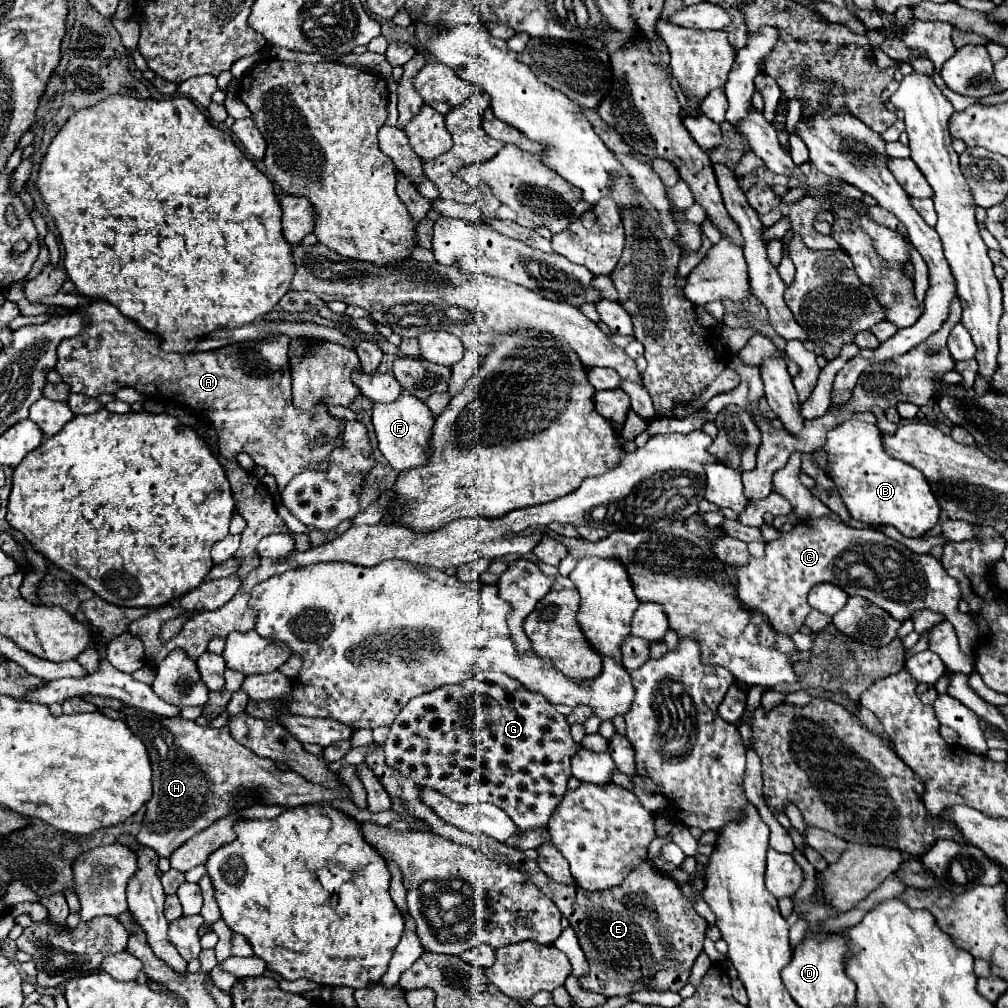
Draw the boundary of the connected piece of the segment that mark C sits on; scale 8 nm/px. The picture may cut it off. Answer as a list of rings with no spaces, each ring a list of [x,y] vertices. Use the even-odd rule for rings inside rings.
[[[825,516],[817,518],[817,520],[803,520],[797,526],[793,526],[787,534],[781,534],[779,540],[769,542],[765,546],[765,558],[753,560],[749,566],[737,568],[737,580],[739,580],[739,586],[737,586],[739,600],[743,604],[747,604],[749,608],[757,608],[759,612],[763,612],[769,618],[771,626],[781,634],[795,634],[803,626],[807,614],[811,612],[811,606],[807,602],[809,590],[819,582],[833,582],[833,584],[841,586],[849,596],[861,596],[863,594],[865,600],[887,610],[899,622],[911,618],[913,612],[923,610],[923,608],[929,608],[933,612],[941,612],[955,626],[961,650],[969,656],[973,654],[973,644],[977,640],[977,624],[971,620],[969,614],[961,614],[957,610],[957,604],[961,600],[959,598],[959,584],[955,584],[955,580],[951,580],[951,576],[947,576],[947,572],[943,572],[943,566],[939,564],[937,558],[933,558],[931,554],[915,554],[907,546],[887,538],[881,532],[875,532],[875,538],[873,538],[871,534],[867,534],[863,530],[845,526],[843,522],[835,522],[835,520],[825,518]],[[841,556],[871,556],[871,558],[875,556],[875,564],[867,564],[867,558],[865,558],[865,562],[861,562],[859,566],[849,566],[849,564],[841,564],[841,560],[839,560]]]

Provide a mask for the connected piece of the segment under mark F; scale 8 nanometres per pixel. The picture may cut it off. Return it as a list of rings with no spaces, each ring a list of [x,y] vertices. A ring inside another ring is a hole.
[[[403,392],[403,396],[395,400],[395,404],[373,404],[373,426],[375,426],[379,450],[397,472],[419,468],[429,462],[431,456],[429,440],[431,440],[433,420],[435,418],[431,410],[421,400],[407,396],[407,392]]]

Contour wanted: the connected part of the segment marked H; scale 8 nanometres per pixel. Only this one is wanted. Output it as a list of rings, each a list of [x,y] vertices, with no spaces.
[[[125,706],[121,712],[131,732],[147,746],[153,766],[153,798],[147,804],[145,820],[155,820],[155,824],[167,828],[167,834],[163,832],[163,836],[159,836],[159,832],[147,832],[147,822],[143,820],[137,842],[155,848],[159,856],[171,858],[173,850],[183,846],[191,836],[205,830],[215,820],[235,814],[237,810],[231,806],[231,800],[239,786],[251,790],[261,804],[281,804],[289,808],[333,798],[349,798],[347,788],[327,790],[293,770],[281,772],[273,760],[259,758],[249,748],[241,746],[231,736],[229,728],[199,726],[181,716],[165,718],[141,712],[133,706]]]

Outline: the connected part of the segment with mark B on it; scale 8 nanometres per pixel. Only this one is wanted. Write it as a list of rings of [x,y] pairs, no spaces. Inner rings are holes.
[[[855,418],[845,420],[839,426],[835,426],[833,430],[829,430],[823,450],[827,452],[825,472],[835,482],[835,488],[837,488],[841,500],[845,502],[851,518],[865,522],[865,524],[891,524],[907,538],[923,538],[939,522],[941,508],[939,508],[929,484],[925,482],[923,474],[917,468],[913,468],[911,464],[891,458],[883,452],[881,434],[875,424],[867,424],[867,422],[861,422]]]

